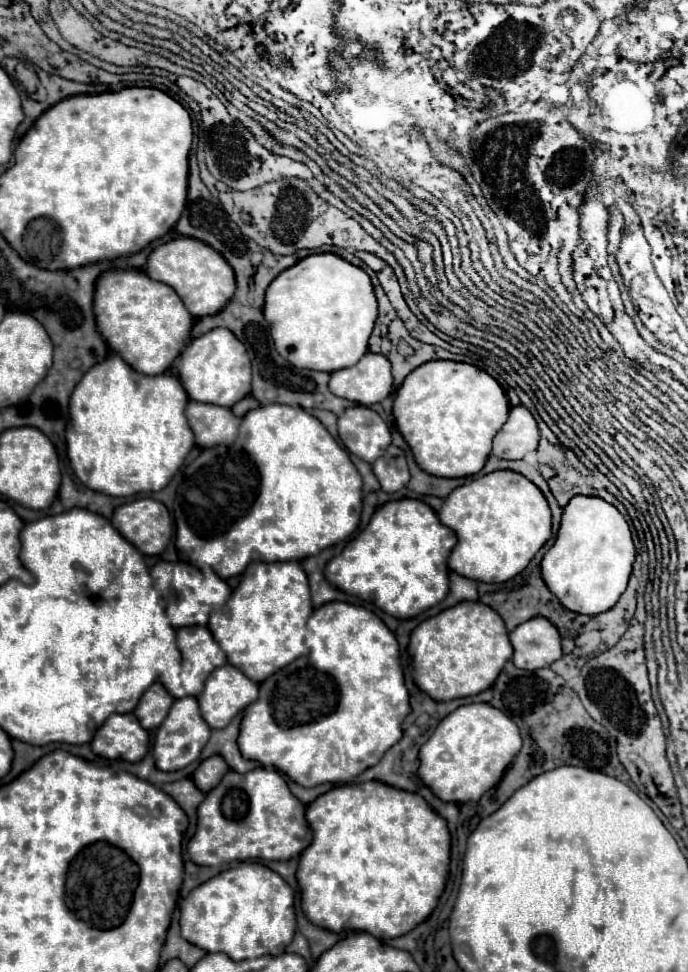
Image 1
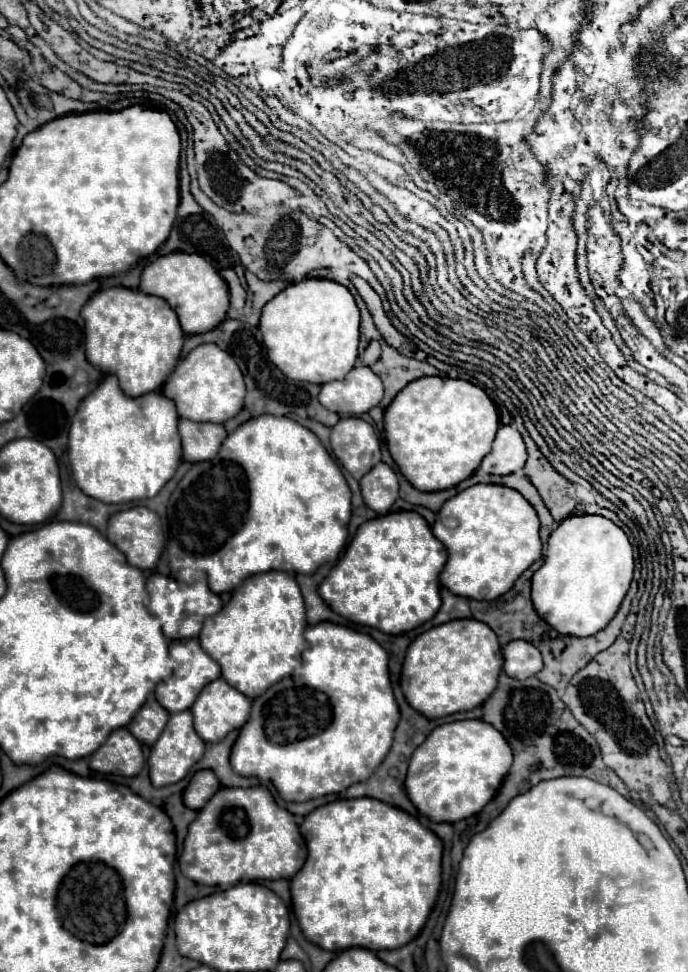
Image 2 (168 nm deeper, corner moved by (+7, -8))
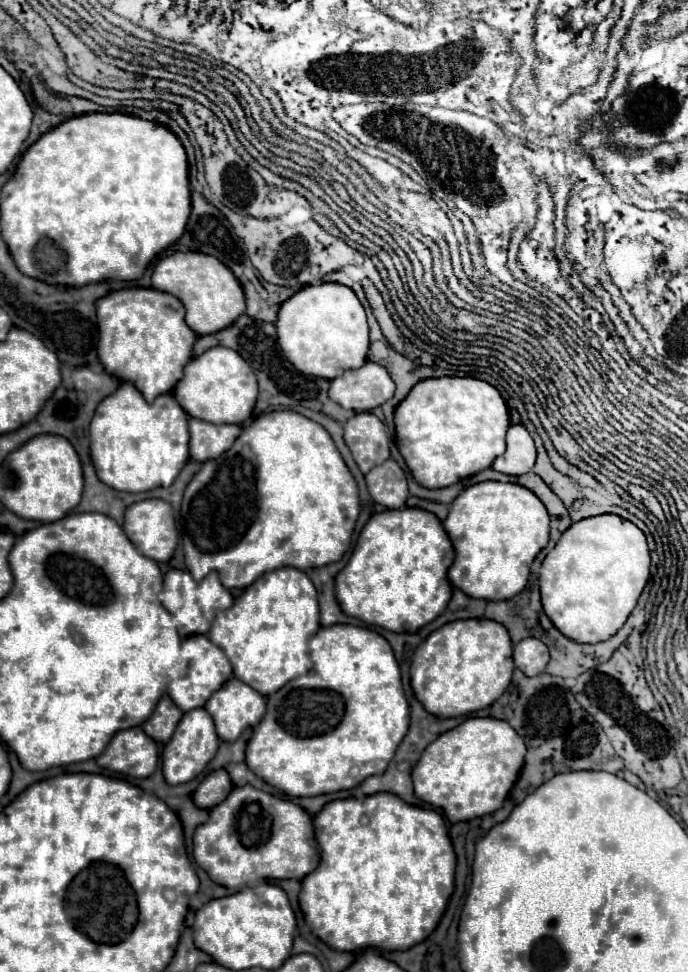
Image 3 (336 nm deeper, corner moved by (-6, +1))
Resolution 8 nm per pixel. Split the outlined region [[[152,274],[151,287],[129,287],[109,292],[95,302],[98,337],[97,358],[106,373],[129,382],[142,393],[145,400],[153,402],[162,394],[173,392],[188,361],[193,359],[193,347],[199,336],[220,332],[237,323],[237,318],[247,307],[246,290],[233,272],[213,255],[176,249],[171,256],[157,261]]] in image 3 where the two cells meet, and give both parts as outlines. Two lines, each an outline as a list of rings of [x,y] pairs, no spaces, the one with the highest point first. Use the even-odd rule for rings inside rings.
[[[176,249],[175,253],[161,258],[155,265],[151,287],[172,294],[182,302],[185,321],[197,337],[215,334],[229,328],[245,313],[247,307],[245,288],[241,286],[233,272],[213,255]]]
[[[135,286],[109,292],[96,300],[95,309],[97,358],[106,373],[133,384],[148,402],[173,392],[188,361],[193,359],[197,339],[185,321],[182,302],[167,292]]]

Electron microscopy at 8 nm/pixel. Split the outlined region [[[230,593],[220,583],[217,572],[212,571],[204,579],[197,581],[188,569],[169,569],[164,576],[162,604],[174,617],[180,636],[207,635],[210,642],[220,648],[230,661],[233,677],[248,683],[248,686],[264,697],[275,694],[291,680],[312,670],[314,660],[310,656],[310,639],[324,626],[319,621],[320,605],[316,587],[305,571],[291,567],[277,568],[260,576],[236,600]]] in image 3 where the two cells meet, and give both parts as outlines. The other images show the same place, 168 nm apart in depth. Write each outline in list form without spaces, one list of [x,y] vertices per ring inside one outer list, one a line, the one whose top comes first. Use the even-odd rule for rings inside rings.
[[[277,568],[260,576],[252,585],[244,589],[241,596],[233,601],[233,606],[219,611],[208,631],[210,642],[224,652],[232,665],[233,677],[256,690],[264,697],[275,694],[291,680],[312,670],[314,660],[310,656],[310,639],[320,628],[320,607],[317,590],[305,571],[296,568]]]
[[[169,569],[164,576],[164,590],[162,590],[162,604],[177,623],[180,636],[208,634],[212,621],[219,611],[233,606],[231,592],[220,583],[217,572],[210,572],[202,580],[197,581],[188,569]]]

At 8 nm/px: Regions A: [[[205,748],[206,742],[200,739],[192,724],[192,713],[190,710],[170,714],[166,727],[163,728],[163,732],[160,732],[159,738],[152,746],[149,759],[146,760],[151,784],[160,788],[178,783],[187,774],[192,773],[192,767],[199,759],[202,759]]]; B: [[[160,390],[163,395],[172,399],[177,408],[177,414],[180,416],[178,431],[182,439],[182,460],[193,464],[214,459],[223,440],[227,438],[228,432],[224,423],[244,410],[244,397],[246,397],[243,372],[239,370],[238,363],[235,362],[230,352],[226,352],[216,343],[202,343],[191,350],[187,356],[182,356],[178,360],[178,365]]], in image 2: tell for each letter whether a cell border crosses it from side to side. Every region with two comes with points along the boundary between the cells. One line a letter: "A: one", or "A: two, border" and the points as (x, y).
A: one
B: two, border (180, 418), (202, 421), (223, 424)

